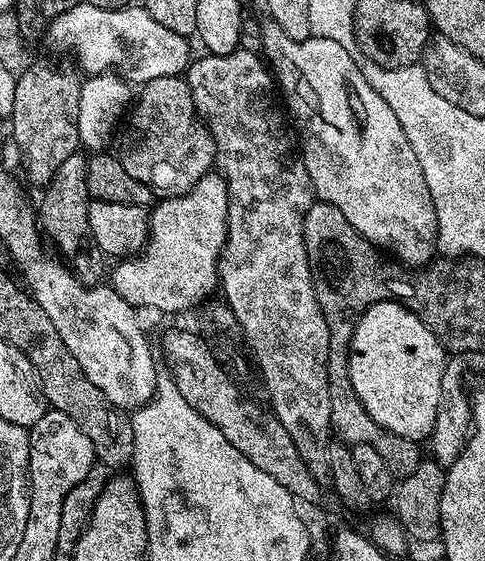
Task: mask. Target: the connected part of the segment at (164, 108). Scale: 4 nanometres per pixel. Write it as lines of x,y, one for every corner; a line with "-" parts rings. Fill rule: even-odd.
183,76
150,79
139,86
138,93
140,98
137,101
135,98
131,106
128,130
118,150
122,167
126,167
138,183
146,183
153,194
161,198
181,197
213,168
216,145
212,134
197,117
192,88

